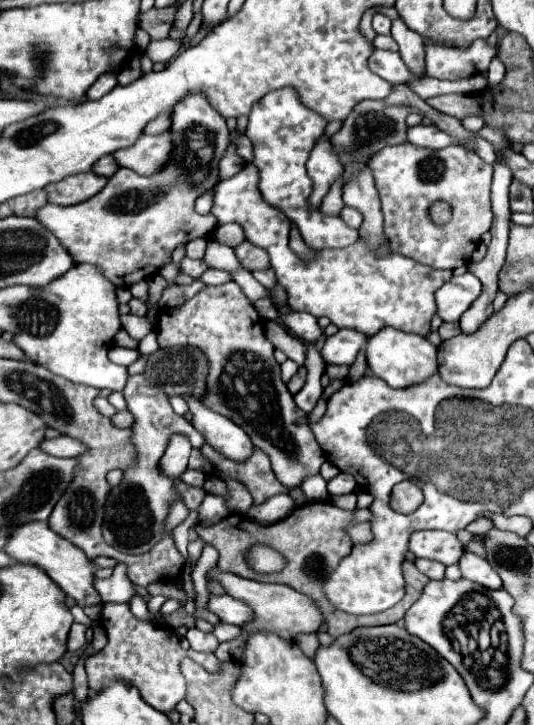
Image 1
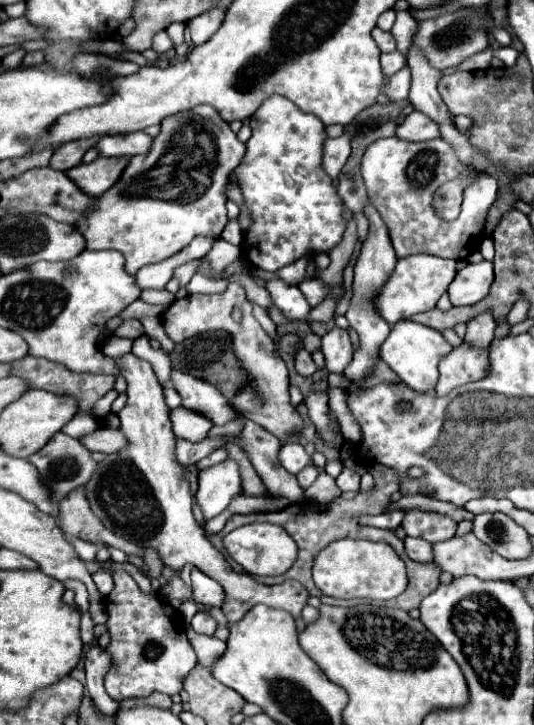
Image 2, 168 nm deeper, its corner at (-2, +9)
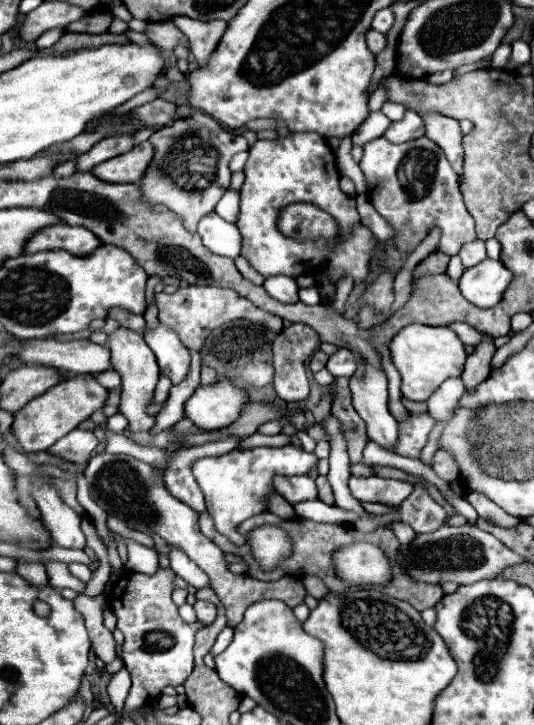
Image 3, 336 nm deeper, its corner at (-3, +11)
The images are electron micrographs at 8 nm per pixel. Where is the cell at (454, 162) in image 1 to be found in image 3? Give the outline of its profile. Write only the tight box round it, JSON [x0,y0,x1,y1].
[360,137,476,255]

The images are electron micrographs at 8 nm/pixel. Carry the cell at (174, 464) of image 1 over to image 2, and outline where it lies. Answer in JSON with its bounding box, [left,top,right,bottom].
[171,407,213,441]

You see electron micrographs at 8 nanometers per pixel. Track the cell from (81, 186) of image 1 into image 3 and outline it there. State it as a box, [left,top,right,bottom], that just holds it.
[90,143,152,183]

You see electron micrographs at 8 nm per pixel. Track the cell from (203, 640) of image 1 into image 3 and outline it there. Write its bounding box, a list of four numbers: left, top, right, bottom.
[194,601,216,625]

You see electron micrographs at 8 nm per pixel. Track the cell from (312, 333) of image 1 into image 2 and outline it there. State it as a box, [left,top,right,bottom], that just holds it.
[265,279,311,321]

